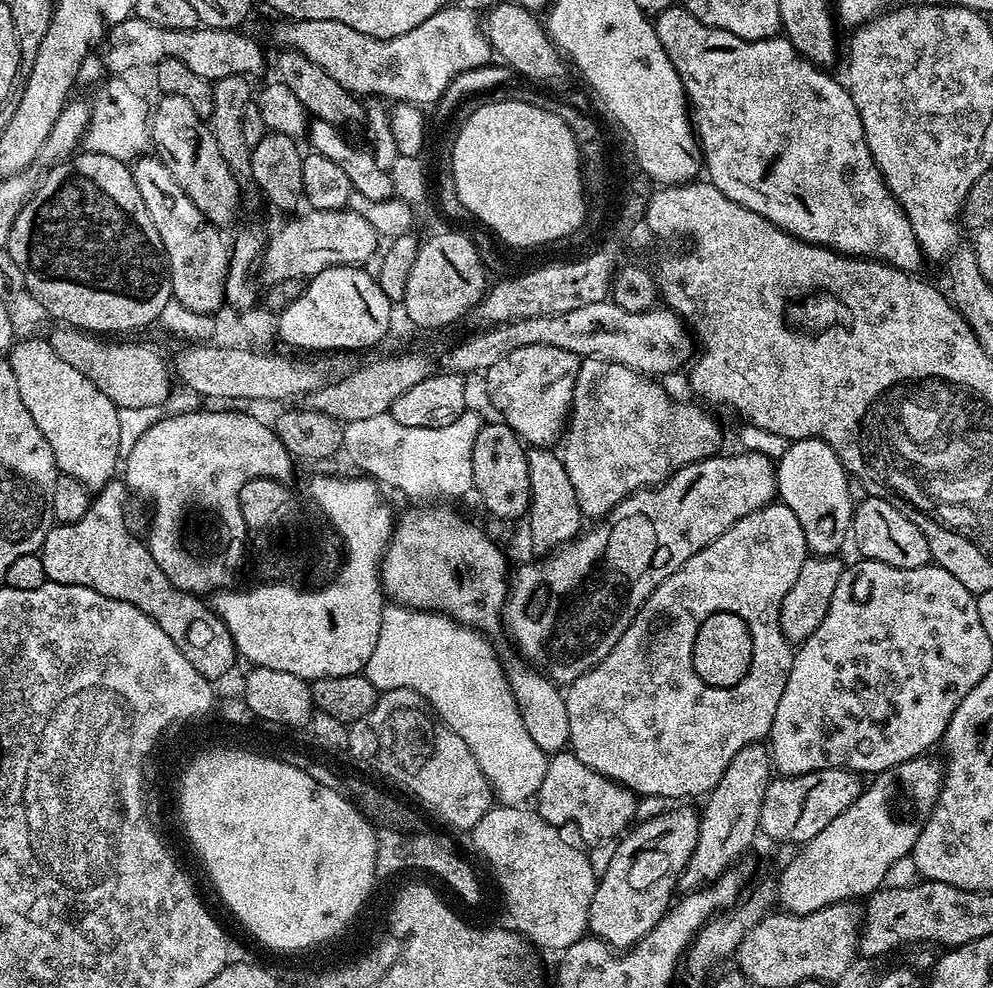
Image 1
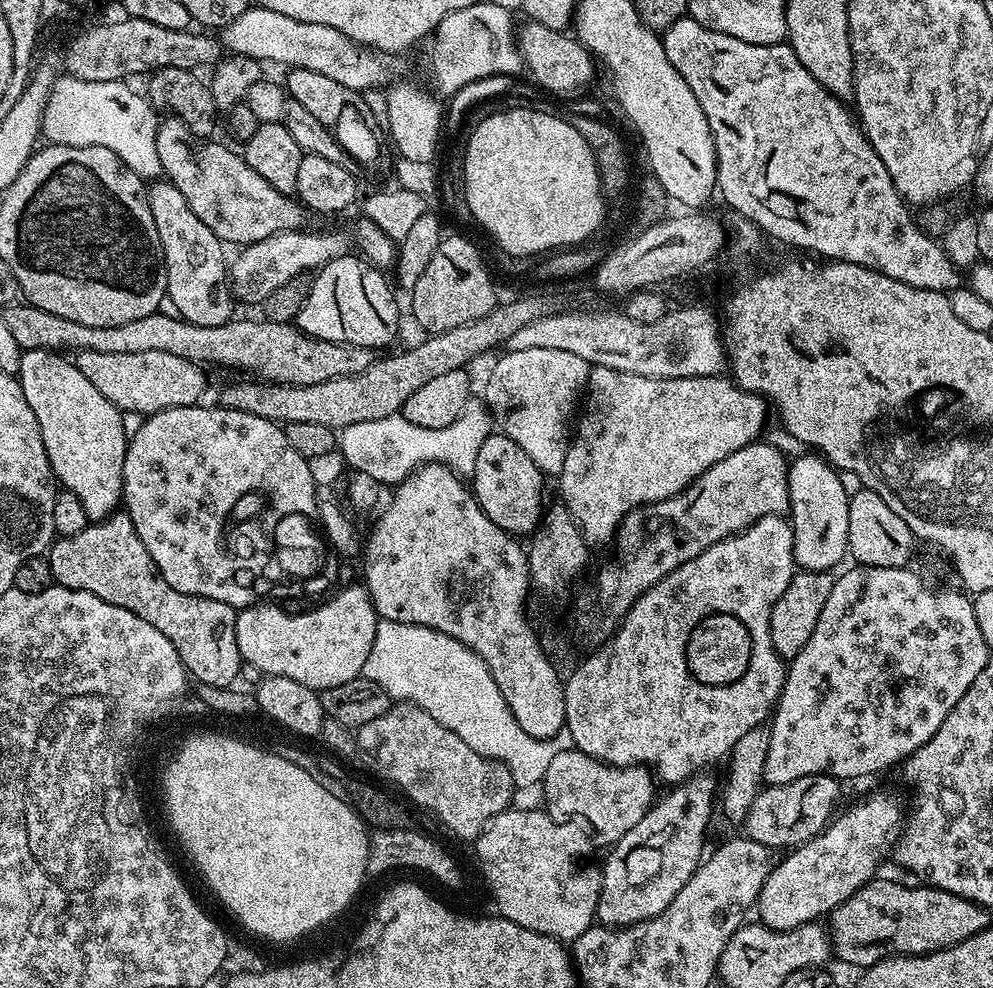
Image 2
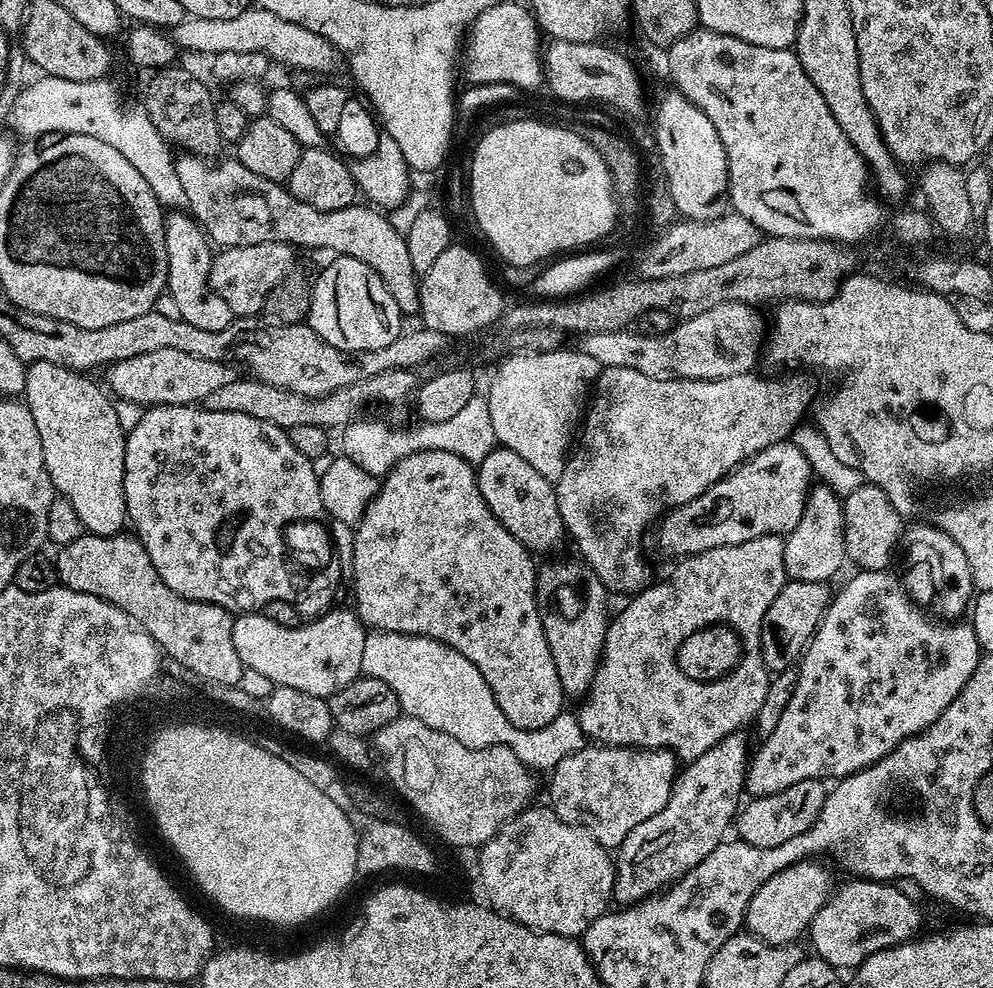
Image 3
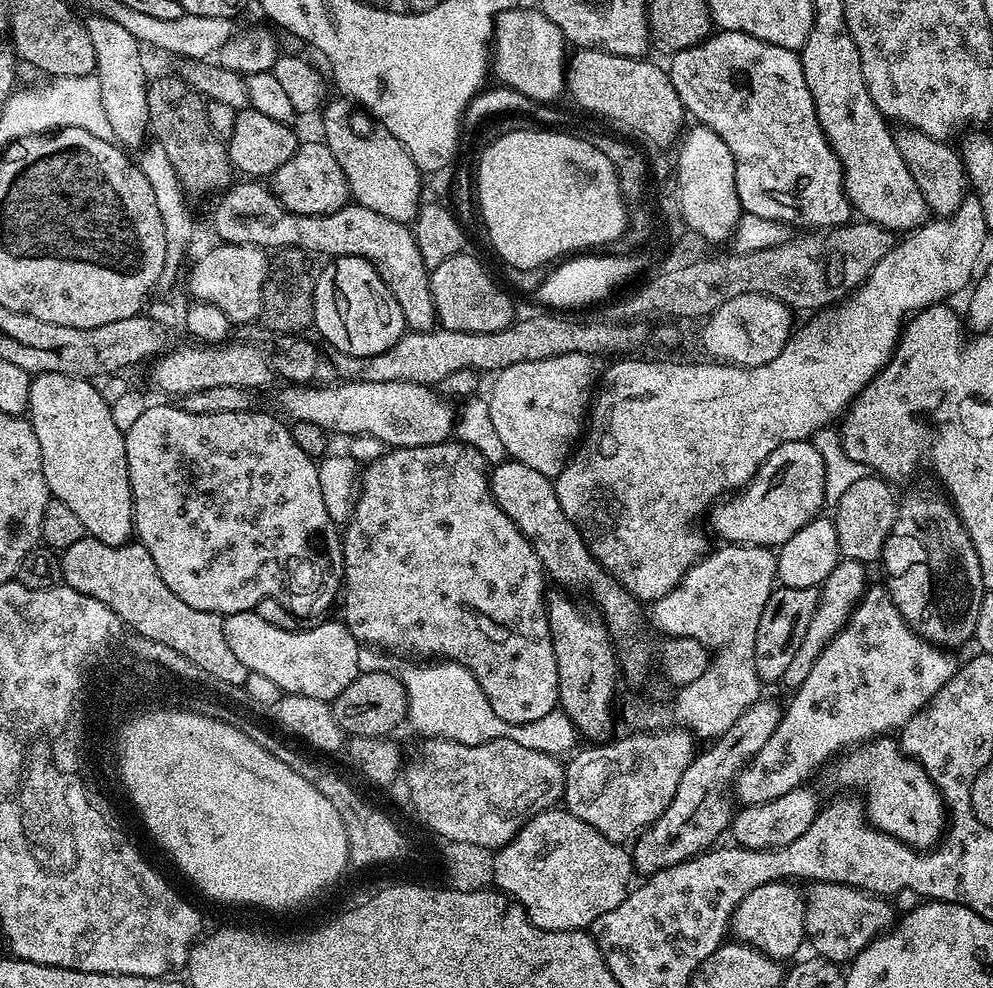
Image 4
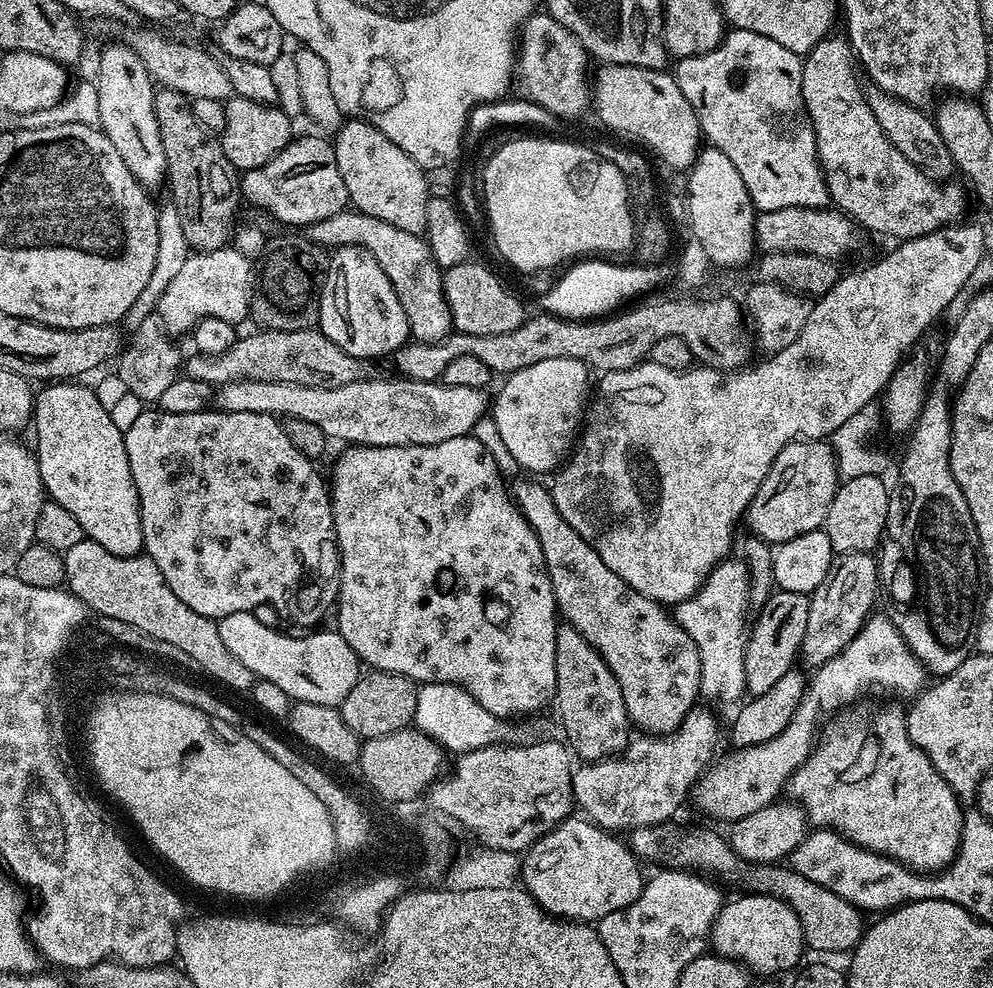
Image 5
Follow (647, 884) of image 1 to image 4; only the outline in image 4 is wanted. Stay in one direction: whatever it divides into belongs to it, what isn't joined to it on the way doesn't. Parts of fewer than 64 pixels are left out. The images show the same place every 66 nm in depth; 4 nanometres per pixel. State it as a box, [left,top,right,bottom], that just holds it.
[631,698,784,874]

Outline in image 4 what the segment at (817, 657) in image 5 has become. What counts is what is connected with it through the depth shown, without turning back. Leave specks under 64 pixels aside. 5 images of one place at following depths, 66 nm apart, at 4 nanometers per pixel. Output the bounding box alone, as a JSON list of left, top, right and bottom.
[778,559,869,693]

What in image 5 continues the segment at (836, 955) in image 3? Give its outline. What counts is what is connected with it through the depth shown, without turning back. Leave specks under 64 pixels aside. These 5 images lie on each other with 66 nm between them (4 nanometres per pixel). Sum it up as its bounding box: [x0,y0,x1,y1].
[630,823,866,953]

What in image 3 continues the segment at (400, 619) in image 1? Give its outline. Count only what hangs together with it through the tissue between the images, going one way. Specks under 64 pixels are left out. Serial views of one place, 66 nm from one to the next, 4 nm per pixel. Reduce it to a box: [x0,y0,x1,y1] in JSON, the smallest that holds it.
[362,631,586,770]

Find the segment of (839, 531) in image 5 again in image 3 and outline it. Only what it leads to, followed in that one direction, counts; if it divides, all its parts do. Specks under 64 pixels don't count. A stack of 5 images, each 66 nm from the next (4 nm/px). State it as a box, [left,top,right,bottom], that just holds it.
[842,482,902,572]

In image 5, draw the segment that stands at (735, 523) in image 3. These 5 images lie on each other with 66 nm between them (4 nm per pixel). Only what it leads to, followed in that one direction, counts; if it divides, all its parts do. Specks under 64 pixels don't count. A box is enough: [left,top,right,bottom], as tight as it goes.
[746,440,838,546]

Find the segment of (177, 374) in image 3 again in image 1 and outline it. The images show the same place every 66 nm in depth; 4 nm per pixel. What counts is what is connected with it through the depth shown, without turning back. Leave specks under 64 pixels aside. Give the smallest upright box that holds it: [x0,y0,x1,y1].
[46,326,174,408]

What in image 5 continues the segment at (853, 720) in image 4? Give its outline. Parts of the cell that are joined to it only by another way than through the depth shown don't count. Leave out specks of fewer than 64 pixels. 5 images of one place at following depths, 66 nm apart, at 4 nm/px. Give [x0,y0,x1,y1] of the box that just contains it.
[690,614,926,822]

